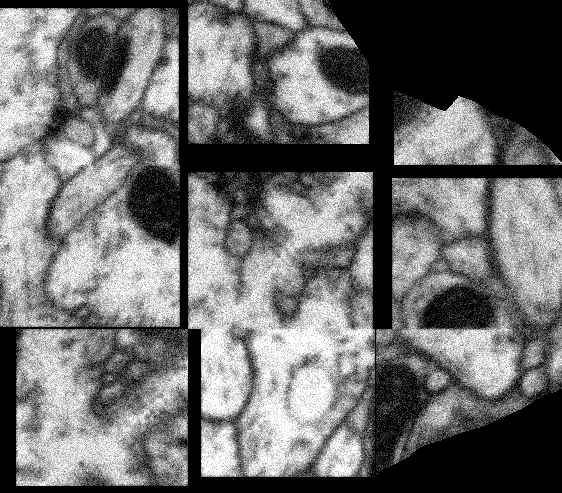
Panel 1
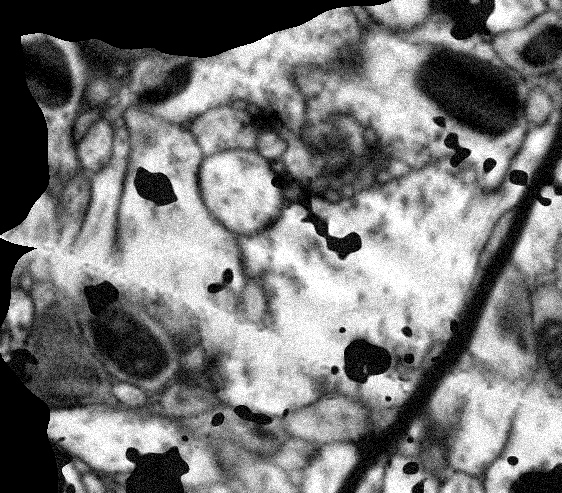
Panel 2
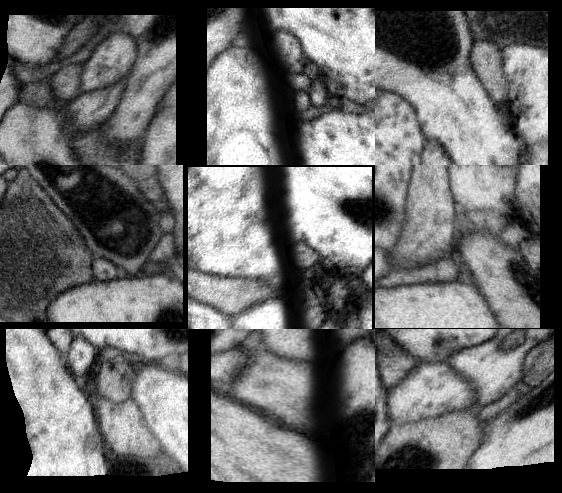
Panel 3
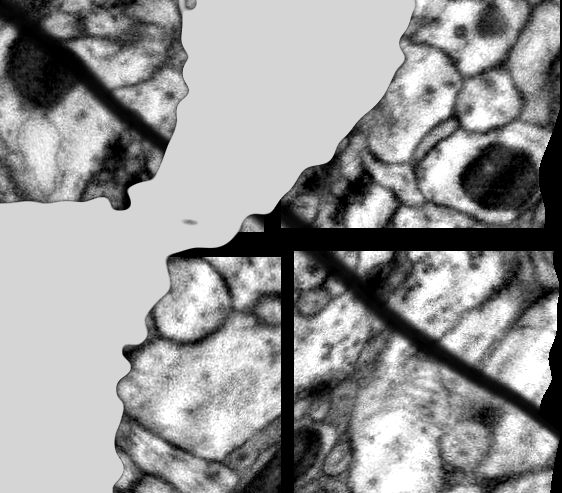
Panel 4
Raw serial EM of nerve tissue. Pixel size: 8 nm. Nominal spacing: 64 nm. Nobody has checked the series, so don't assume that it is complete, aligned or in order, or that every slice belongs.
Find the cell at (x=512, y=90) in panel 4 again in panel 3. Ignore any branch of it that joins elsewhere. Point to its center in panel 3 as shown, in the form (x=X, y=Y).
(x=430, y=392)

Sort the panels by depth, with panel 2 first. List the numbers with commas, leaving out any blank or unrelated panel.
2, 4, 3, 1

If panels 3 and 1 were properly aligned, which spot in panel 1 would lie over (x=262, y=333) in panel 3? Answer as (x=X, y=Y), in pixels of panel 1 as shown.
(x=427, y=264)

